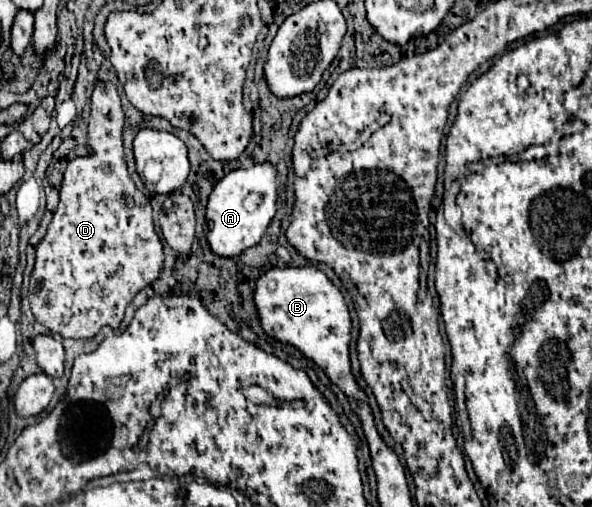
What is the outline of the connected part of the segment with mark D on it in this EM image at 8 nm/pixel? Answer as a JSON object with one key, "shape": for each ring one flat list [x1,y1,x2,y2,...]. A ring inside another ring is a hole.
{"shape":[[100,81,92,93,92,113,88,123,88,155,72,159,66,167,60,203,48,225,46,237,36,247,36,265,30,277,30,307,34,319,70,339,92,339,104,325,118,327,124,309,138,291,158,279,164,267,164,247,154,229,152,205,148,197,134,185,122,147,124,111,114,83]]}

